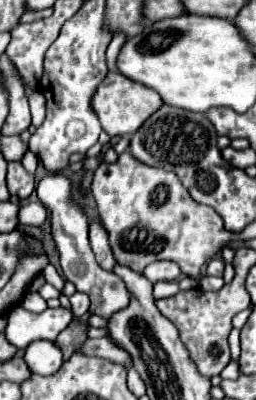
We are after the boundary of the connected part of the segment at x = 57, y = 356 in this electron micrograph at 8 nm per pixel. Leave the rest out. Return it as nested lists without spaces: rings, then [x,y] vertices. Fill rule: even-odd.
[[[40,339],[40,341],[30,343],[30,347],[26,347],[24,361],[26,361],[26,365],[30,365],[32,373],[52,375],[62,365],[62,351],[52,341]]]

